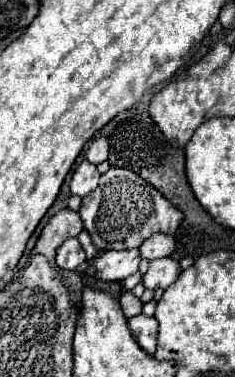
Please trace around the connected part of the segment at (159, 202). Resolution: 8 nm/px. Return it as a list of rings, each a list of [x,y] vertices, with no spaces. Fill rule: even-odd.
[[[115,167],[101,175],[99,187],[93,193],[83,197],[79,215],[97,249],[133,249],[155,233],[173,235],[183,221],[183,213],[151,183],[129,169]]]

